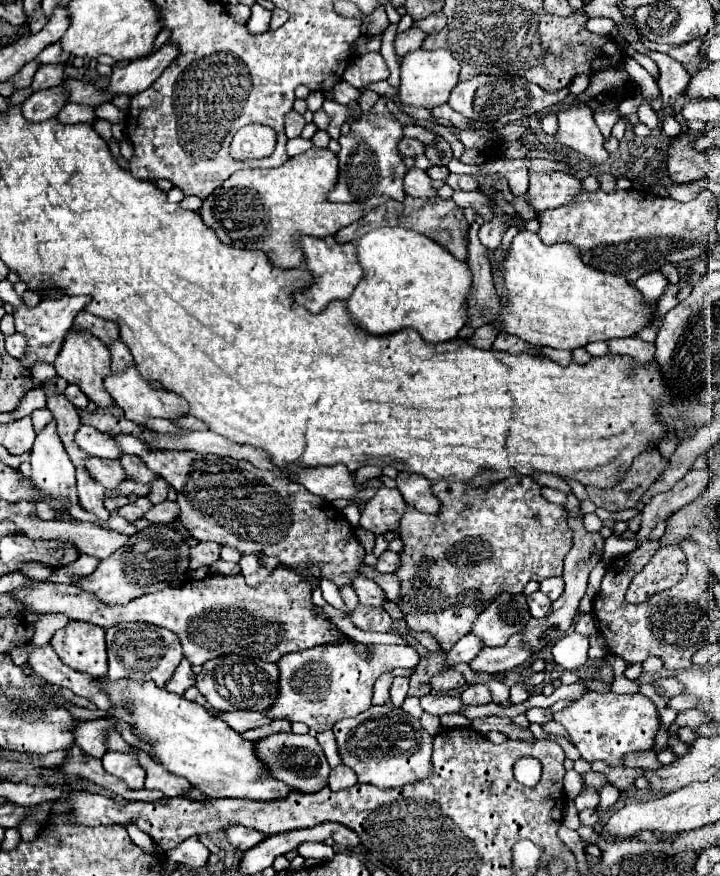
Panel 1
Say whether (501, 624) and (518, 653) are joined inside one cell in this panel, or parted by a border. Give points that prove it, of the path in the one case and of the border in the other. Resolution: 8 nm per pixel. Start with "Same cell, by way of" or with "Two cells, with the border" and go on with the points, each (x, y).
Two cells, with the border (484, 647), (504, 646), (507, 643), (507, 640), (511, 639), (511, 636), (514, 636), (517, 632), (523, 631)

